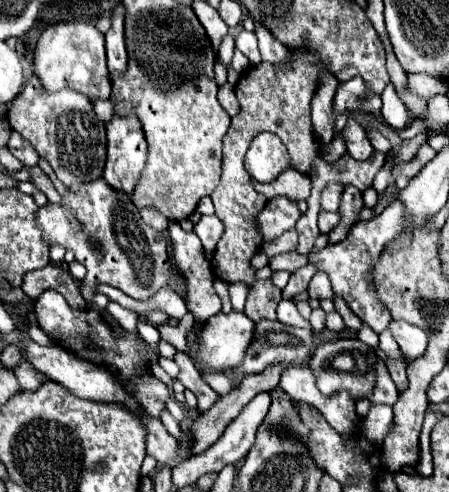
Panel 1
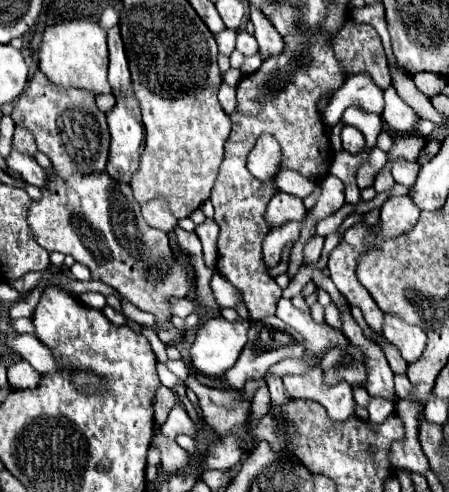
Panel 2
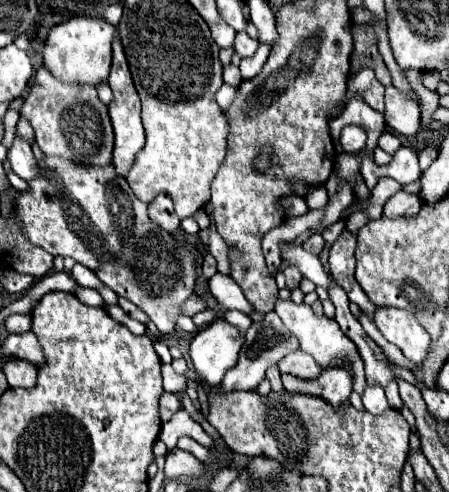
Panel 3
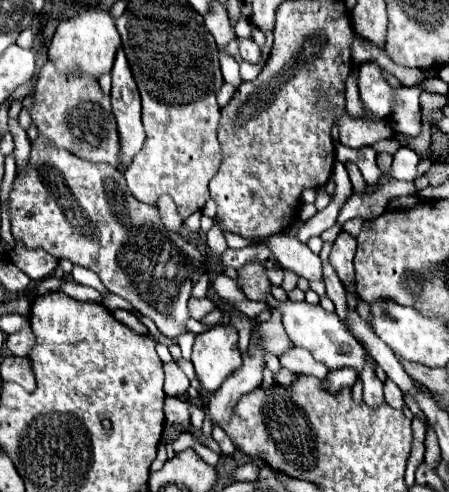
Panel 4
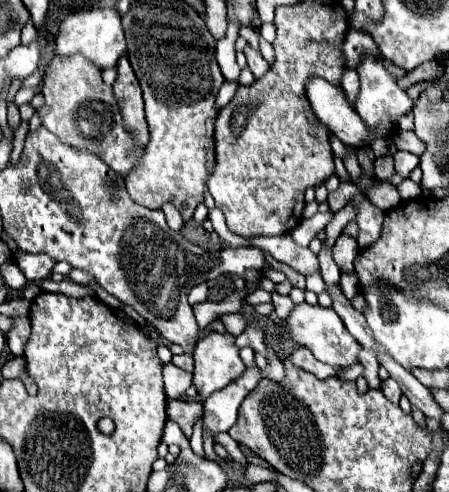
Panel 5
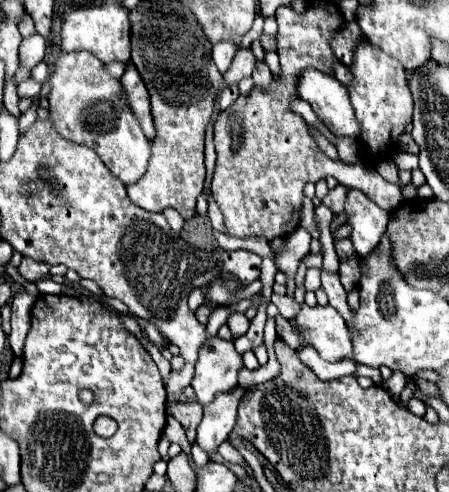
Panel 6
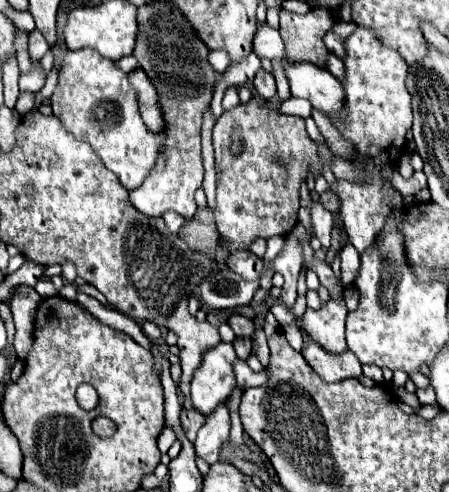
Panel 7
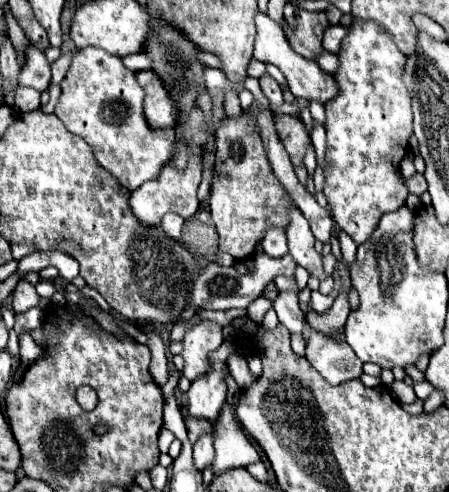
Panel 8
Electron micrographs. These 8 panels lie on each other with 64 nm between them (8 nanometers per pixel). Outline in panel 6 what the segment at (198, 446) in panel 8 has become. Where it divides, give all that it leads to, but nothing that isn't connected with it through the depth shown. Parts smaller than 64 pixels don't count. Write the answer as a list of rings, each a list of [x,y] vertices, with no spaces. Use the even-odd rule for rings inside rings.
[[[236,386],[230,392],[218,394],[210,404],[204,406],[204,418],[198,426],[198,444],[206,450],[218,450],[218,446],[228,438],[236,424],[236,408],[248,388]]]

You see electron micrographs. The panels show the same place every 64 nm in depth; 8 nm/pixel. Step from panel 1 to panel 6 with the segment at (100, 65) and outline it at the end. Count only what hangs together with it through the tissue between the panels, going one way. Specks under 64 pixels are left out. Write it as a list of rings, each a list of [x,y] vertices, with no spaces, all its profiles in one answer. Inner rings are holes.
[[[104,4],[98,8],[78,8],[64,16],[62,32],[60,32],[60,48],[62,52],[86,50],[94,54],[100,62],[128,62],[130,60],[130,24],[128,10],[120,4]]]

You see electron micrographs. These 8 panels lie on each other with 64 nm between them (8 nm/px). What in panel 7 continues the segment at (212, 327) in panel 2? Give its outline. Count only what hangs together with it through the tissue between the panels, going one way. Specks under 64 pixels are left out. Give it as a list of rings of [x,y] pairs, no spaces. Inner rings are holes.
[[[220,342],[202,354],[202,364],[192,378],[192,406],[194,410],[208,414],[222,404],[236,388],[234,362],[238,360],[232,344]]]

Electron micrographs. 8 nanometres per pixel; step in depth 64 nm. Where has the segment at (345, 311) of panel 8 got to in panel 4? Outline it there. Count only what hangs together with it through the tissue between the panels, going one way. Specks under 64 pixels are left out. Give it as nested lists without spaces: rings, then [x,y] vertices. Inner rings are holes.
[[[271,294],[266,295],[266,300],[271,308],[278,308],[282,312],[282,322],[284,328],[290,336],[290,340],[294,342],[294,346],[306,348],[318,362],[322,362],[324,366],[328,366],[330,370],[334,368],[344,368],[350,366],[358,372],[362,372],[364,368],[364,348],[362,344],[340,324],[338,316],[334,312],[324,312],[322,306],[310,306],[308,302],[278,302]]]

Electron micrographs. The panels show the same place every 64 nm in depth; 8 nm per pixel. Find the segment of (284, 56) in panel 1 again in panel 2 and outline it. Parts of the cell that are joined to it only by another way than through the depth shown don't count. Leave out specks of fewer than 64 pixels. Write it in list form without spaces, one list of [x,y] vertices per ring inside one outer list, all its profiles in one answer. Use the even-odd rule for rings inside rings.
[[[252,6],[252,14],[250,20],[254,24],[254,38],[258,40],[260,46],[260,54],[262,58],[270,58],[270,56],[278,56],[284,50],[284,42],[280,38],[280,34],[272,28],[272,24],[268,22],[268,18]]]

